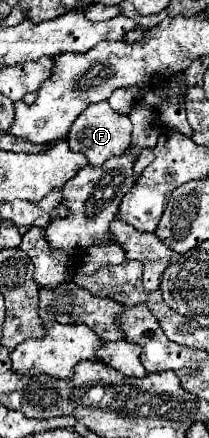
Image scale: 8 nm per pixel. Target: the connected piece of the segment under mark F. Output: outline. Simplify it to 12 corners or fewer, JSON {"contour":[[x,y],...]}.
{"contour":[[107,101],[89,105],[67,135],[93,167],[123,155],[129,117]]}

